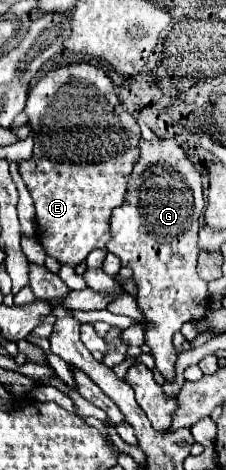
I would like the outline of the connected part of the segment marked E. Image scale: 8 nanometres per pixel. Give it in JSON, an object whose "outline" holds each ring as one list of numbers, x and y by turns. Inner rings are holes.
{"outline":[[89,63,51,69,29,93,23,113,31,125,35,149,33,157,19,165,19,173,35,203,37,239,45,253,55,257,61,265,77,267,93,249,103,249,109,241,111,213,125,199,127,177,139,157,137,145,141,141,141,129,121,107,107,73]]}

